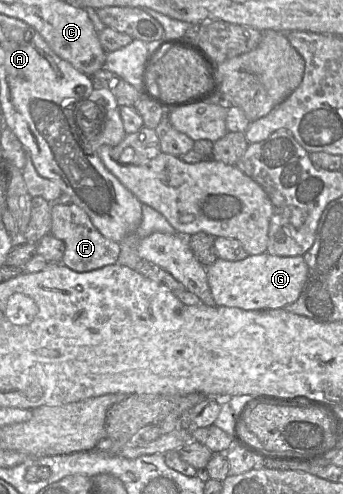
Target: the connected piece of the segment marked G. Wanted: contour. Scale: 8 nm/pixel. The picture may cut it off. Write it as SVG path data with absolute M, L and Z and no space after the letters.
M267 252L240 261L217 259L206 268L208 284L217 306L244 310L282 309L300 296L308 276L303 256L281 257Z

